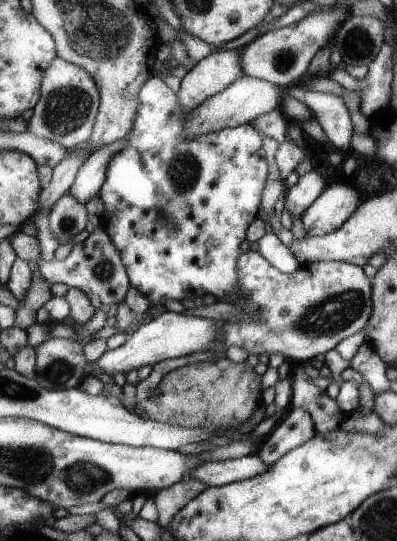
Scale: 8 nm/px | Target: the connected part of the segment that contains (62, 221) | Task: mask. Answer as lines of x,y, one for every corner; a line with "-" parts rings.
67,191
54,202
50,211
51,232
59,241
59,245
72,244
73,237
87,224
88,209

